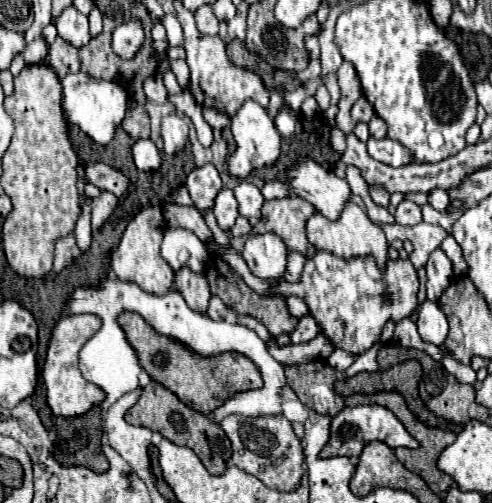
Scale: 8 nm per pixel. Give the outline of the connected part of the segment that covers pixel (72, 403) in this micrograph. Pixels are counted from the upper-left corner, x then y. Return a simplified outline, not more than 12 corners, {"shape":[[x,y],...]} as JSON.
{"shape":[[96,315],[56,323],[42,379],[54,415],[78,417],[104,391],[78,369]]}

